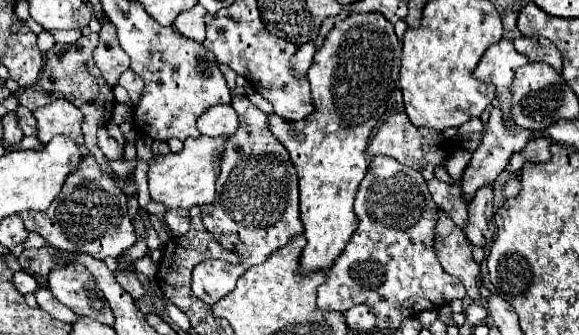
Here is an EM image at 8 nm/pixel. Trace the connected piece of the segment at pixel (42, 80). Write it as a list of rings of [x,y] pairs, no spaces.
[[[90,33],[90,35],[82,35],[76,43],[70,45],[62,45],[56,43],[48,53],[46,53],[46,63],[40,71],[38,81],[32,87],[26,87],[20,95],[20,105],[28,107],[30,111],[44,107],[48,103],[52,103],[54,99],[66,99],[72,105],[76,105],[82,113],[84,113],[84,123],[82,123],[82,133],[84,133],[84,145],[88,147],[88,151],[98,159],[100,167],[110,173],[112,177],[116,177],[112,173],[112,169],[106,165],[106,157],[102,155],[102,151],[96,145],[96,131],[100,127],[106,127],[106,123],[110,121],[110,113],[114,107],[114,93],[112,87],[106,85],[106,81],[102,79],[100,71],[94,67],[92,61],[92,51],[98,45],[98,35]]]

